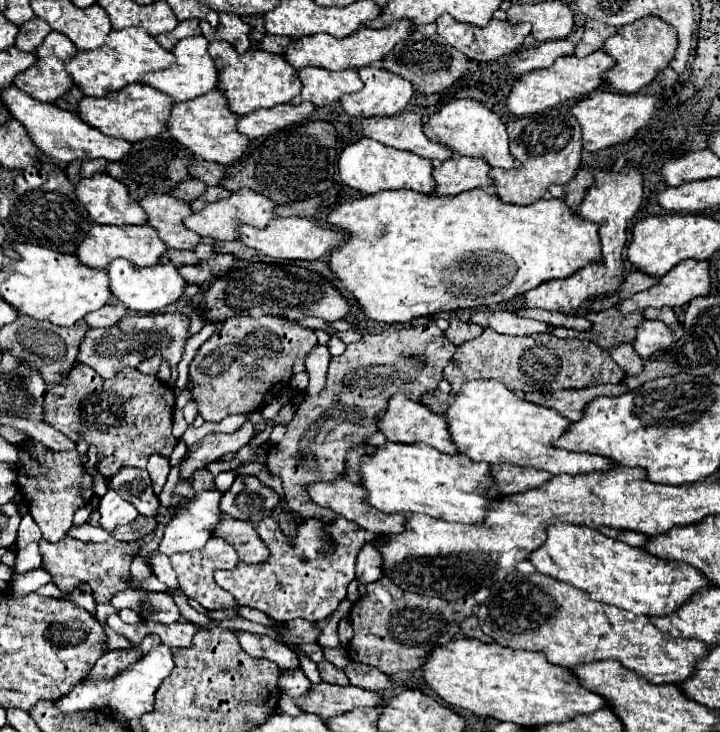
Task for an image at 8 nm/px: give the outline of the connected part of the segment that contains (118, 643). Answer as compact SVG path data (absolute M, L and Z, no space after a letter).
M106 626L103 628L103 630L107 636L107 651L128 649L128 647L130 647L130 643L128 643L128 641L126 641L122 635L119 635L110 629L110 627Z

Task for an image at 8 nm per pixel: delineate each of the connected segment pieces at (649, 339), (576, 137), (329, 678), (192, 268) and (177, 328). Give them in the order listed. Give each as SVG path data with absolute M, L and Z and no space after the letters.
M644 321L638 327L634 349L642 359L650 359L658 351L666 351L674 343L672 331L662 321Z
M562 103L552 109L546 109L544 113L508 121L510 151L514 157L518 157L522 165L518 169L490 171L490 177L496 185L496 193L502 201L530 205L538 201L550 185L568 185L570 179L574 179L582 157L582 129L578 129L578 121L570 117L572 105L574 103Z
M322 661L318 665L318 669L320 669L320 675L322 675L322 681L326 681L326 683L338 683L338 685L348 685L350 683L348 677L346 677L346 673L342 669L334 667L328 661Z
M208 263L184 265L184 267L180 267L180 273L186 277L188 283L196 283L196 285L202 285L212 279L212 267Z
M152 313L128 315L108 329L90 329L80 345L78 361L90 365L102 377L114 377L122 367L138 367L152 355L162 355L170 367L182 359L184 345L190 339L190 319L184 313Z

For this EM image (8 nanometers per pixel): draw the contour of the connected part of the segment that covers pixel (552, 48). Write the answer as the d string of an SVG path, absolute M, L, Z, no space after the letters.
M578 27L566 39L546 41L546 43L540 43L536 47L530 47L518 55L512 55L512 57L508 57L508 69L514 75L522 75L522 73L528 73L534 69L550 67L556 57L574 53L578 39L582 39L582 33L584 33L584 27Z

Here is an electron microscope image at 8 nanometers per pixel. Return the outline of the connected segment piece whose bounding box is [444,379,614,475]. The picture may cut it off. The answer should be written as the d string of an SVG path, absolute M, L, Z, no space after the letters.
M494 379L464 383L456 399L452 403L448 401L444 417L448 421L454 443L472 461L536 467L552 475L578 475L614 467L610 465L610 461L606 461L606 457L590 457L590 453L566 453L566 449L554 449L554 441L562 433L566 433L566 425L570 425L570 421L554 413L554 409L546 409L520 399L514 391L506 389L506 385Z

